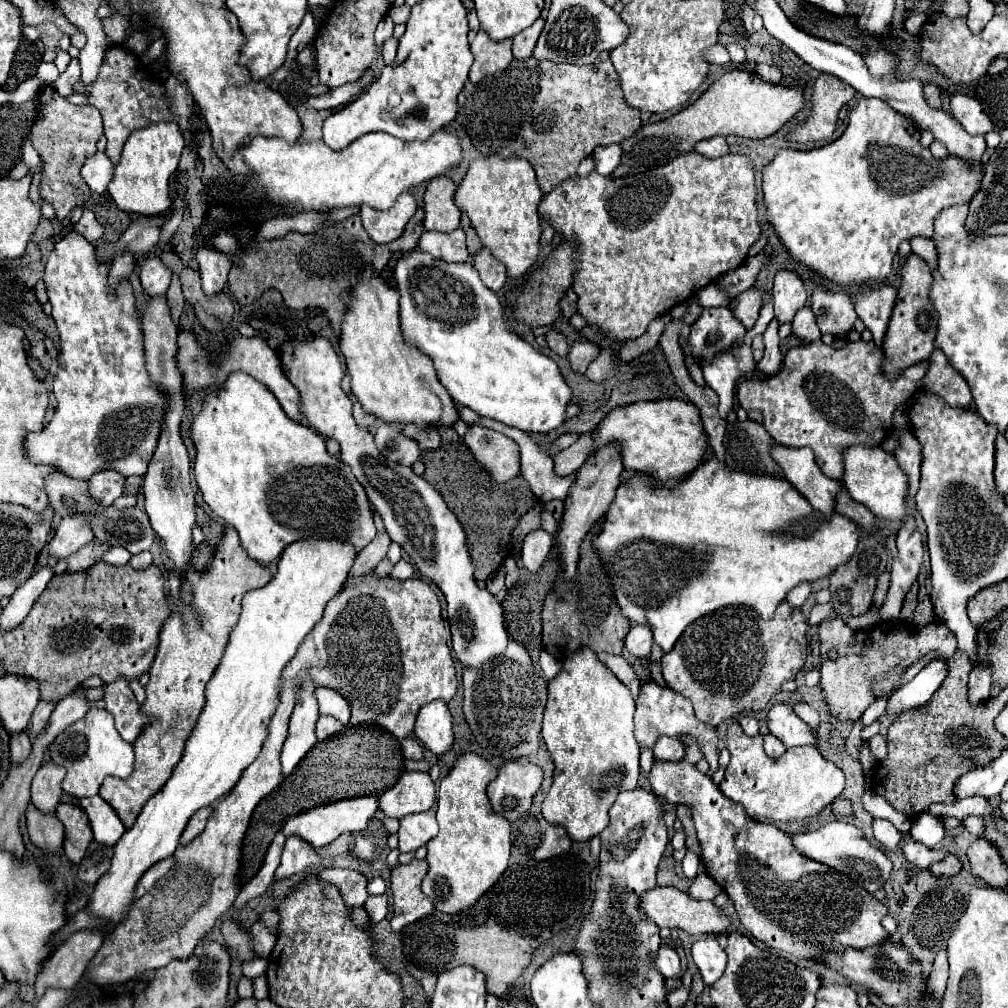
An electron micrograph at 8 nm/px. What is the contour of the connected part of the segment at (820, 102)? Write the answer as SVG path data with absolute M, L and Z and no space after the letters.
M821 74L813 84L813 108L811 116L789 132L791 140L827 140L837 126L839 110L855 98L855 90L835 76Z

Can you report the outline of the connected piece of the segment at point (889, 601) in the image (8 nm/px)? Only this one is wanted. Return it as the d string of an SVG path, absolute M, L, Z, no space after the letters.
M913 518L903 524L901 532L897 534L897 556L891 564L891 586L881 612L881 622L897 622L899 612L905 600L905 594L919 578L923 562L923 538L915 528Z

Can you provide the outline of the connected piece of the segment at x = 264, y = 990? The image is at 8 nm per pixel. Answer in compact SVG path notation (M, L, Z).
M257 976L253 980L253 996L263 1000L263 998L269 998L269 984L267 984L267 978L265 976Z

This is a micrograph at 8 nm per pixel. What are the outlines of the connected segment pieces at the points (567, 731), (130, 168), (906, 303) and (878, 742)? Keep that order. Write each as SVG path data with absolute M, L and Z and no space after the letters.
M581 646L577 654L563 662L561 672L549 680L549 698L543 716L543 740L555 762L555 780L543 802L543 818L563 826L573 840L591 840L607 828L607 810L621 790L637 788L639 744L633 736L635 700L627 686L599 658Z
M153 122L147 128L131 132L123 146L119 164L113 170L113 180L107 186L117 208L139 216L157 216L165 212L171 206L169 178L177 170L183 144L181 130L175 122Z
M911 254L901 270L901 286L897 290L899 292L897 310L893 310L893 320L889 322L889 332L885 334L885 344L883 344L883 352L887 356L887 364L885 364L887 376L895 376L903 368L929 358L935 348L939 316L929 298L931 284L933 284L931 270L919 256Z
M879 734L873 736L869 740L869 748L871 748L871 752L873 752L873 756L875 756L877 762L885 760L885 756L887 756L887 740L883 736L879 736Z

